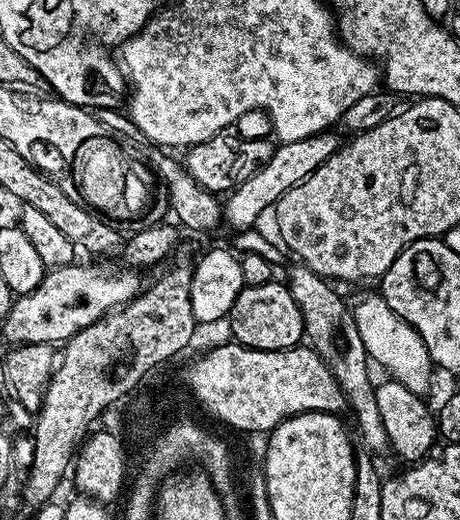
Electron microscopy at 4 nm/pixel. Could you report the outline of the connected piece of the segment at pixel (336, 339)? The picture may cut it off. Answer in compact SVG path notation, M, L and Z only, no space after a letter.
M295 266L288 272L286 283L294 302L298 302L298 310L302 314L304 335L307 347L313 348L326 362L326 366L334 374L338 386L344 391L347 407L356 415L356 428L364 439L363 447L369 453L389 451L386 438L386 426L382 426L382 414L378 414L374 379L368 373L370 357L366 346L362 346L362 334L358 334L358 326L352 317L352 308L325 277L314 270L303 266Z

